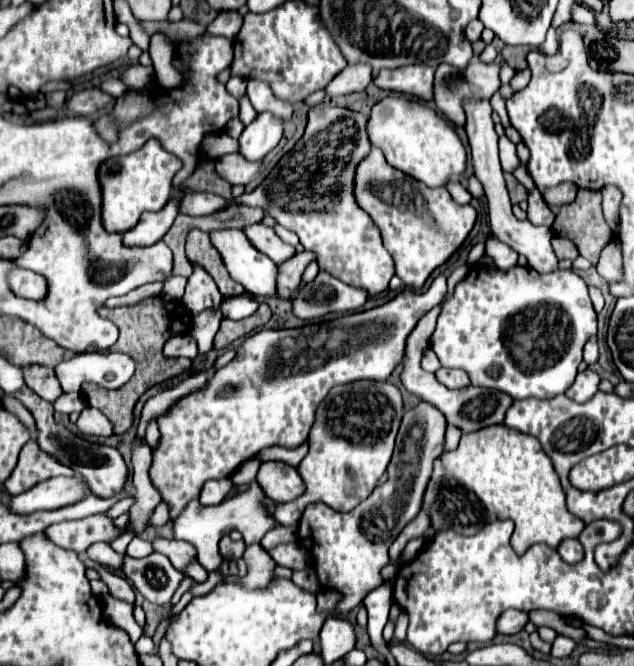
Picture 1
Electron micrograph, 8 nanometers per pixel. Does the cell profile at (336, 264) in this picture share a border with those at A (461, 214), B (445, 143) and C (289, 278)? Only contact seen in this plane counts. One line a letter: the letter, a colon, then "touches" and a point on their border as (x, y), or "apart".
A: touches (369, 215)
B: touches (367, 133)
C: touches (312, 253)

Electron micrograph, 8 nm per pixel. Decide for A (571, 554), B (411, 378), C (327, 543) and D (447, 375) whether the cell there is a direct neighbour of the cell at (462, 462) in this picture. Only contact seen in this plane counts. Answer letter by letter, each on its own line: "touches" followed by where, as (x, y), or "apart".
A: touches (565, 539)
B: touches (482, 428)
C: touches (429, 479)
D: apart

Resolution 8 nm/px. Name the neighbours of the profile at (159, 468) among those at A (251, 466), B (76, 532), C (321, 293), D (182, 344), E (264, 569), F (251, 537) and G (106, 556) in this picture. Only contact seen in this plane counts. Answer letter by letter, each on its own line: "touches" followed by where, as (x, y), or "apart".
A: touches (242, 464)
B: apart
C: touches (348, 313)
D: apart
E: apart
F: touches (185, 507)
G: apart

